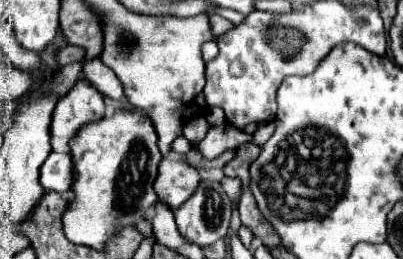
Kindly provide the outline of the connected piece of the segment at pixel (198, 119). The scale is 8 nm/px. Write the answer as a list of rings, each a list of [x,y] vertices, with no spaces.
[[[194,116],[194,118],[186,124],[186,128],[184,128],[184,138],[186,138],[192,146],[198,146],[198,144],[204,140],[208,128],[210,128],[210,124],[206,122],[204,116]]]

